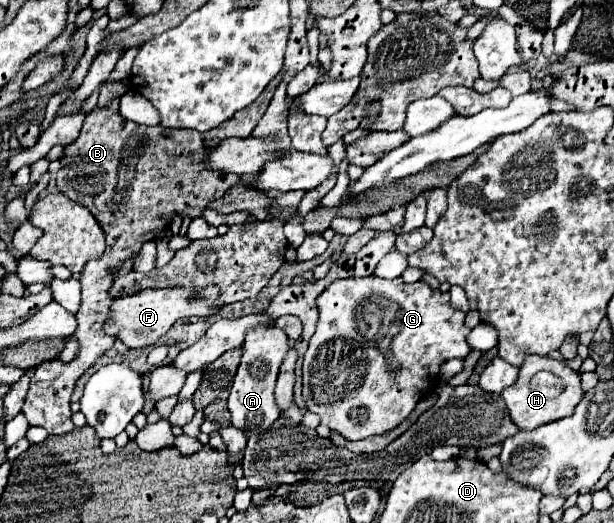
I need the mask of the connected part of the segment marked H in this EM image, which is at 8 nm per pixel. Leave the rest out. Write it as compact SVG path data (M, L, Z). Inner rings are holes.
M525 356L523 364L519 366L519 378L513 386L501 392L501 398L507 404L507 412L517 424L519 430L533 430L541 424L565 418L573 412L577 402L583 398L583 390L579 384L579 374L567 368L565 364L551 360L549 356Z

